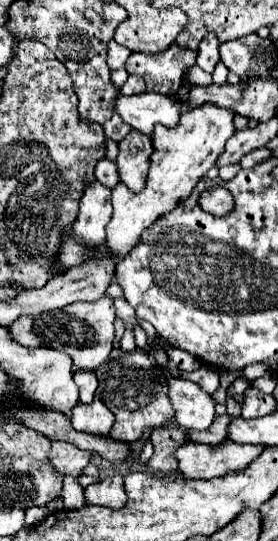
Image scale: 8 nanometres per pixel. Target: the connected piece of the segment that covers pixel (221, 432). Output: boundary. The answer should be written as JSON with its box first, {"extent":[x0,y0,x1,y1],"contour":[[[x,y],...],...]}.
{"extent":[188,414,232,444],"contour":[[[228,414],[216,416],[214,424],[208,430],[188,432],[188,440],[190,442],[200,442],[200,444],[220,444],[228,436],[228,422],[232,422],[232,416],[228,416]]]}

